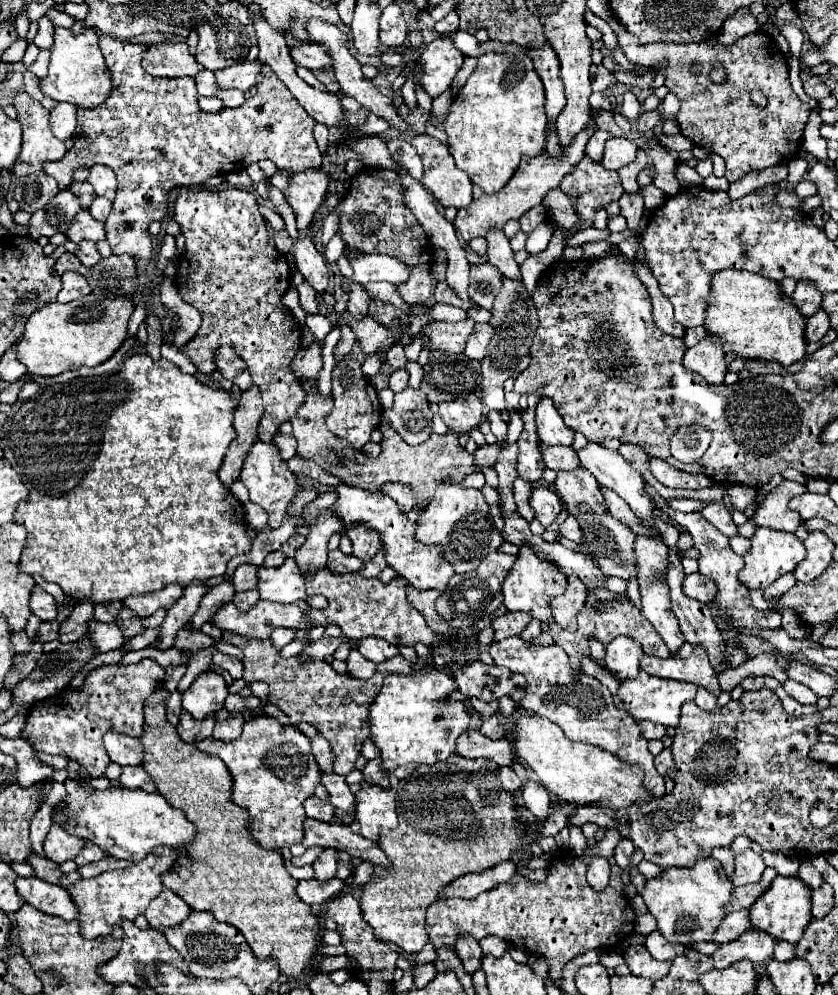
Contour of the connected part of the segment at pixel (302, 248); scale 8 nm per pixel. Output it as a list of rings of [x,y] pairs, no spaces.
[[[299,238],[291,252],[295,256],[295,266],[303,278],[315,288],[317,294],[325,294],[329,286],[329,268],[313,242],[309,238]]]

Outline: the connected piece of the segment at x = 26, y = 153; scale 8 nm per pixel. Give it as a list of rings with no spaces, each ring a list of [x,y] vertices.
[[[19,92],[13,106],[17,108],[17,120],[23,126],[21,154],[13,164],[13,176],[19,180],[33,172],[39,172],[45,162],[61,160],[67,152],[65,144],[57,140],[49,130],[49,112],[27,94]]]

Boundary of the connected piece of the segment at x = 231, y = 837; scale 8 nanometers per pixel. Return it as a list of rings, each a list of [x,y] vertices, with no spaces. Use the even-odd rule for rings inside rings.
[[[157,686],[153,694],[145,700],[145,724],[143,724],[143,762],[141,766],[145,772],[151,776],[155,782],[157,792],[173,806],[185,812],[185,818],[197,826],[197,834],[193,842],[183,846],[185,856],[179,856],[175,860],[175,866],[163,874],[161,882],[163,886],[175,890],[193,910],[207,910],[213,912],[213,916],[219,922],[233,924],[241,930],[245,940],[249,942],[251,950],[259,960],[265,958],[275,958],[279,962],[281,972],[285,972],[289,978],[297,978],[303,974],[303,970],[309,966],[309,960],[315,956],[317,948],[321,946],[319,942],[319,916],[313,916],[311,908],[295,896],[295,884],[285,870],[283,856],[273,850],[259,848],[253,840],[251,834],[247,832],[247,812],[243,808],[231,804],[231,774],[225,768],[225,764],[211,756],[201,752],[197,746],[185,744],[179,740],[177,730],[173,724],[167,722],[165,718],[165,702],[169,698],[169,690],[165,686]]]

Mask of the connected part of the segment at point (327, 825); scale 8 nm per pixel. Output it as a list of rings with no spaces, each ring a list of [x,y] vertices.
[[[307,818],[303,824],[303,846],[337,848],[371,864],[383,864],[383,866],[391,864],[387,856],[383,856],[377,842],[355,834],[347,824],[341,822],[317,822]]]

